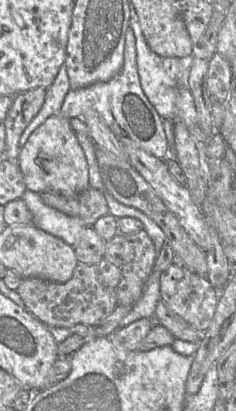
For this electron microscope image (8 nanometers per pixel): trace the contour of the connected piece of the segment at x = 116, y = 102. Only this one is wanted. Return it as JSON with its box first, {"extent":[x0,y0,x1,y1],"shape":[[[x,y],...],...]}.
{"extent":[59,27,169,159],"shape":[[[131,27],[126,33],[123,67],[120,73],[106,82],[95,83],[81,89],[71,89],[64,98],[59,114],[67,119],[81,118],[89,109],[100,114],[123,147],[138,146],[158,159],[165,159],[169,155],[163,119],[141,88],[137,70],[136,40]]]}

